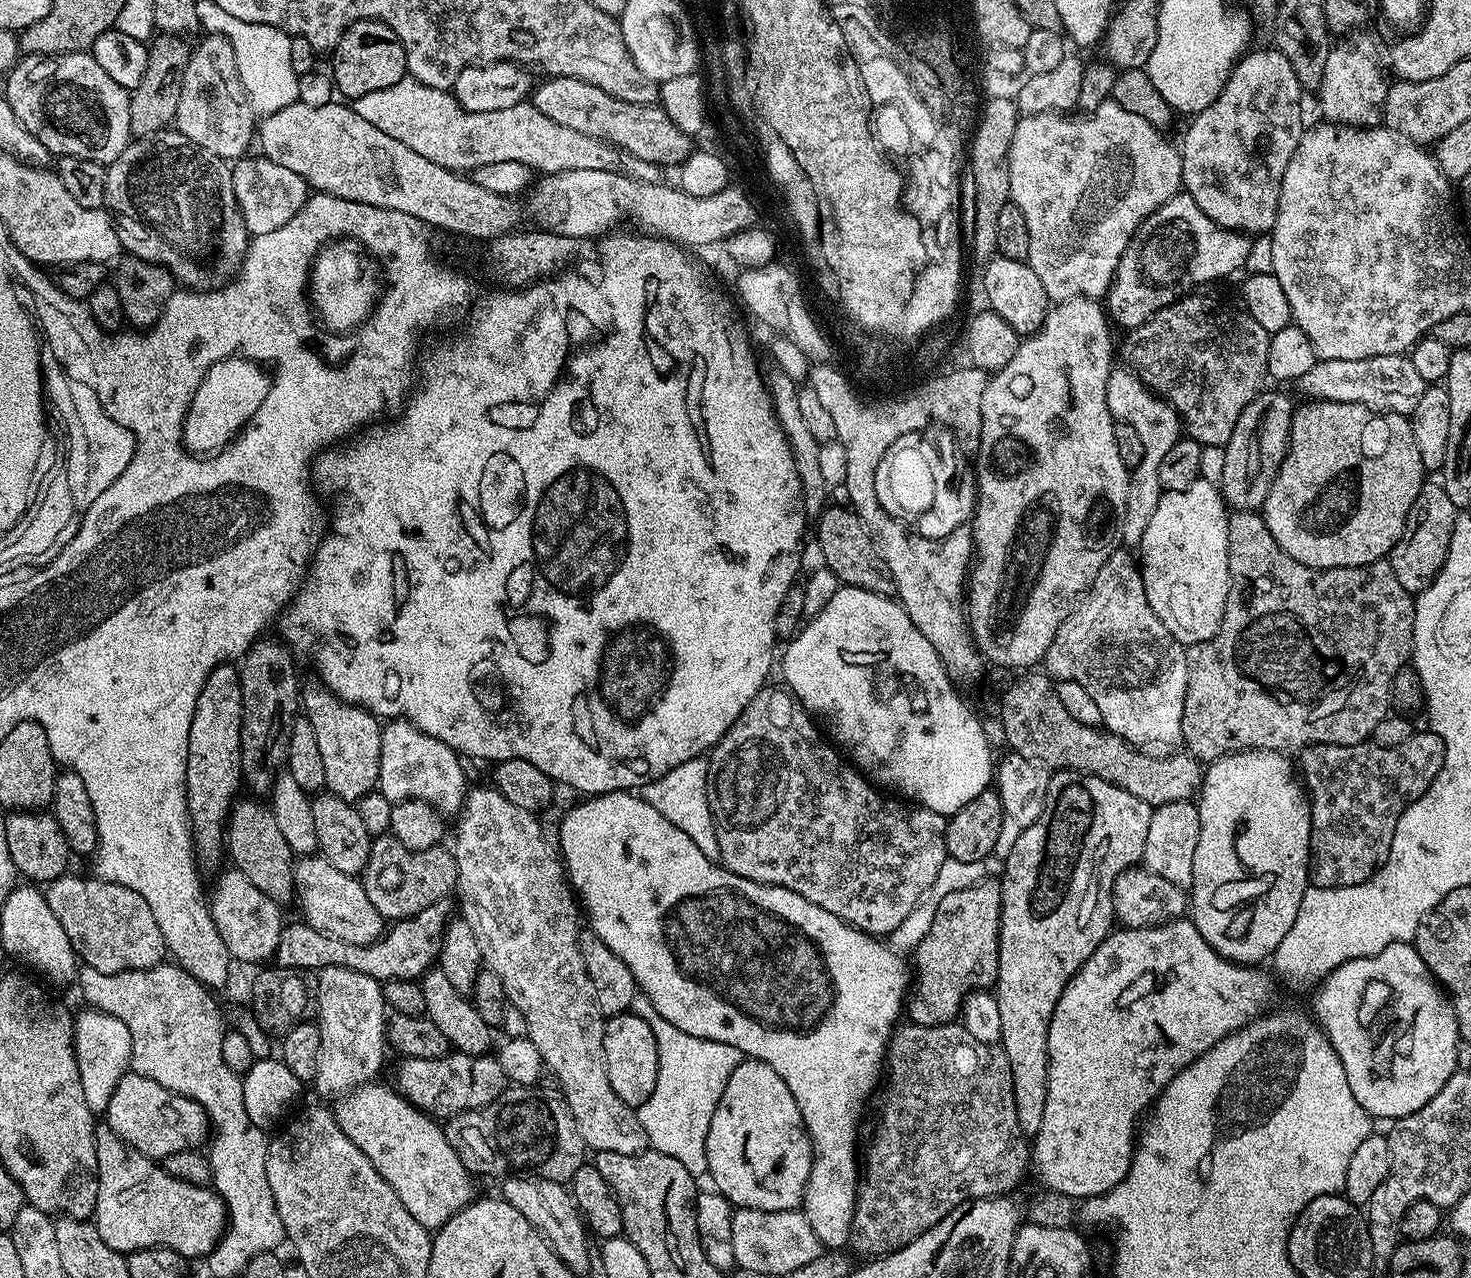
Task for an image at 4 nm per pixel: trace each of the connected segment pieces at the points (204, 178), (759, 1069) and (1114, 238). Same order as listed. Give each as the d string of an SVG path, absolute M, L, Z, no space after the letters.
M161 130L129 142L126 150L122 150L122 154L105 167L104 173L107 211L125 233L128 231L136 236L126 244L131 255L151 264L161 264L173 281L180 283L181 280L185 289L194 292L219 290L241 269L248 255L250 233L236 205L229 161L191 144L181 132Z
M751 1058L741 1059L734 1074L730 1074L730 1078L726 1082L726 1090L722 1090L722 1098L718 1098L718 1106L714 1110L714 1118L710 1118L710 1130L706 1134L708 1176L716 1183L713 1184L715 1191L722 1193L729 1204L736 1208L753 1208L767 1212L791 1212L803 1205L806 1182L810 1178L812 1169L812 1157L812 1139L808 1137L808 1127L804 1125L804 1119L798 1110L798 1102L794 1102L794 1094L790 1094L786 1082L782 1082L782 1078L778 1078L778 1074L774 1074L774 1070L770 1070L770 1066L766 1066L762 1061Z
M1111 98L1087 114L1039 112L1033 116L1021 115L1017 119L1016 128L1012 132L1012 140L1008 143L1006 153L1010 200L1011 203L1018 206L1018 210L1026 218L1026 234L1030 236L1030 254L1026 263L1030 266L1030 270L1034 270L1034 274L1038 274L1049 301L1059 302L1075 296L1085 296L1087 300L1099 301L1101 298L1107 297L1108 288L1112 285L1112 279L1118 270L1118 262L1122 258L1126 246L1132 241L1132 236L1140 229L1140 223L1150 214L1154 214L1154 210L1163 206L1171 196L1177 195L1181 191L1182 166L1181 149L1175 143L1172 145L1164 137L1161 129L1146 122L1146 118L1138 118L1138 114L1130 114L1130 110L1122 110L1122 106L1118 106L1118 102L1114 102Z

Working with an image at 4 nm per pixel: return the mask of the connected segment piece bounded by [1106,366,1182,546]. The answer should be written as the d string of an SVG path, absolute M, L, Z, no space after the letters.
M1124 366L1113 367L1106 382L1106 402L1113 420L1134 426L1135 432L1142 438L1144 457L1138 467L1131 469L1128 477L1126 514L1122 518L1120 531L1121 541L1125 545L1138 546L1142 542L1146 526L1150 526L1150 517L1154 515L1154 510L1158 510L1162 495L1158 482L1158 465L1162 463L1162 457L1170 451L1170 446L1182 439L1182 421L1179 413L1167 401L1148 388L1135 371Z

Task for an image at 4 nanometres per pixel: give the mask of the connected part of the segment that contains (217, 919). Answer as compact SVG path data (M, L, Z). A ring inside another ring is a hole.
M229 870L217 878L216 889L213 890L212 896L210 892L210 911L214 926L218 926L218 934L222 934L222 942L226 942L226 950L232 955L233 961L240 963L241 960L244 964L263 965L275 957L280 936L286 927L286 920L280 917L281 905L266 898L266 894L262 894L262 890L258 890L258 886L254 886L254 882L246 878L246 874Z

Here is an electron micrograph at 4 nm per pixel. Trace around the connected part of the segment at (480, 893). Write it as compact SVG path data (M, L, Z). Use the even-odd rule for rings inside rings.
M495 787L476 788L467 793L464 806L458 813L456 824L456 869L458 870L458 896L464 907L463 915L471 921L474 934L481 947L486 968L498 974L505 988L507 1003L522 1010L526 1018L528 1036L538 1046L547 1071L556 1075L568 1109L578 1122L585 1145L593 1153L613 1152L633 1156L649 1147L646 1130L632 1108L610 1086L604 1065L604 1021L606 1019L596 1003L596 991L580 953L581 925L576 925L578 900L566 875L566 869L557 849L548 845L537 813L514 806Z

